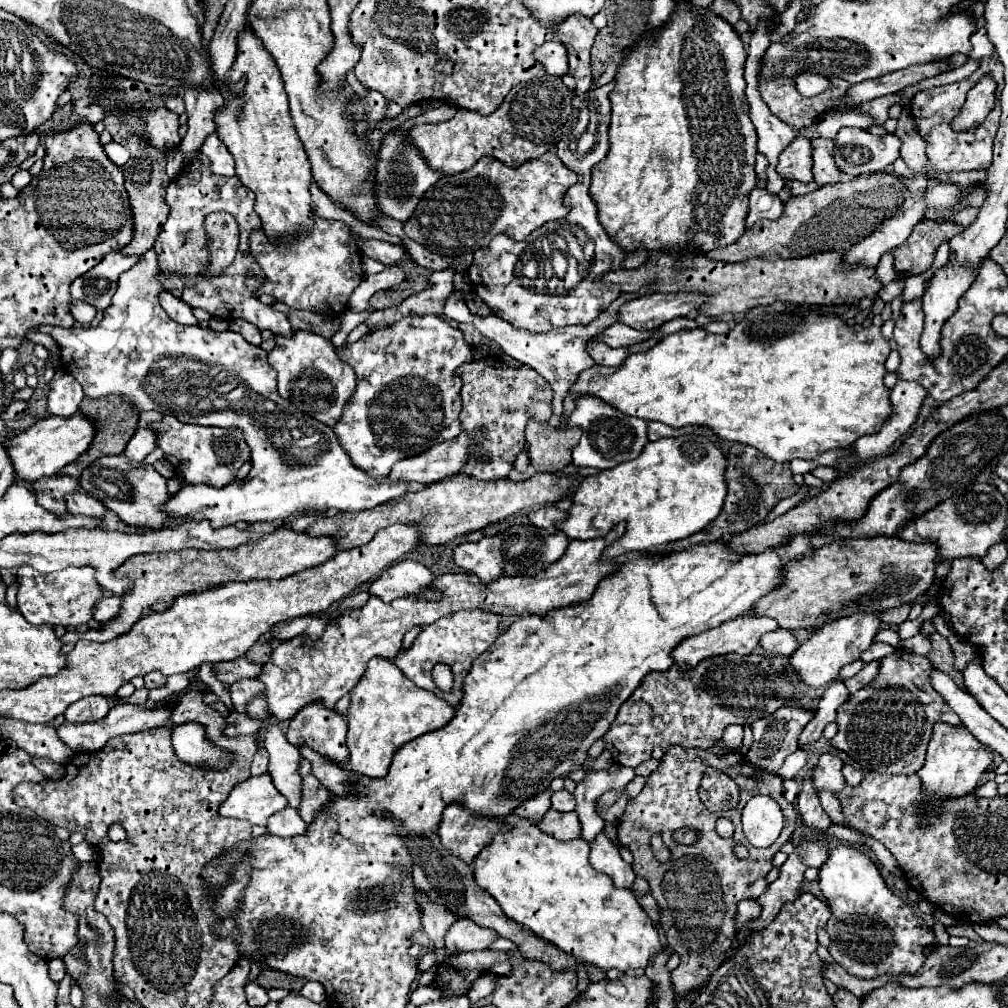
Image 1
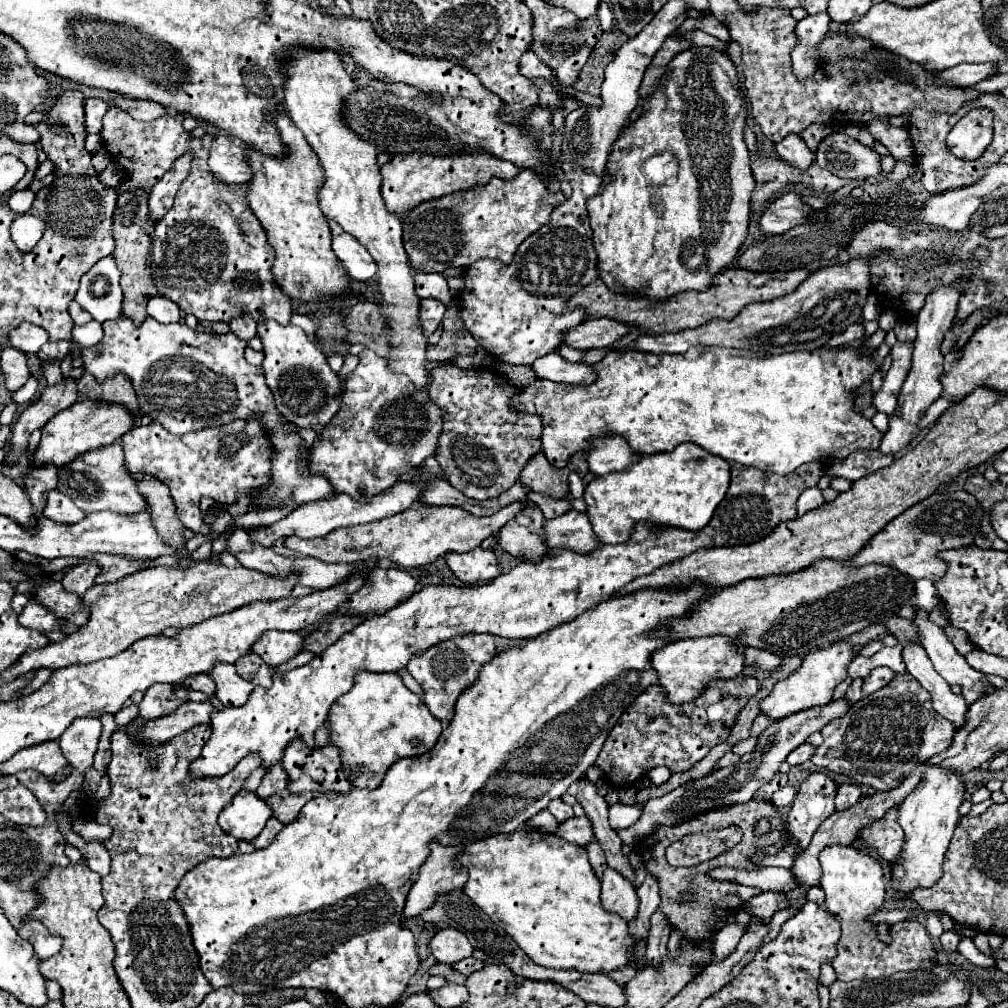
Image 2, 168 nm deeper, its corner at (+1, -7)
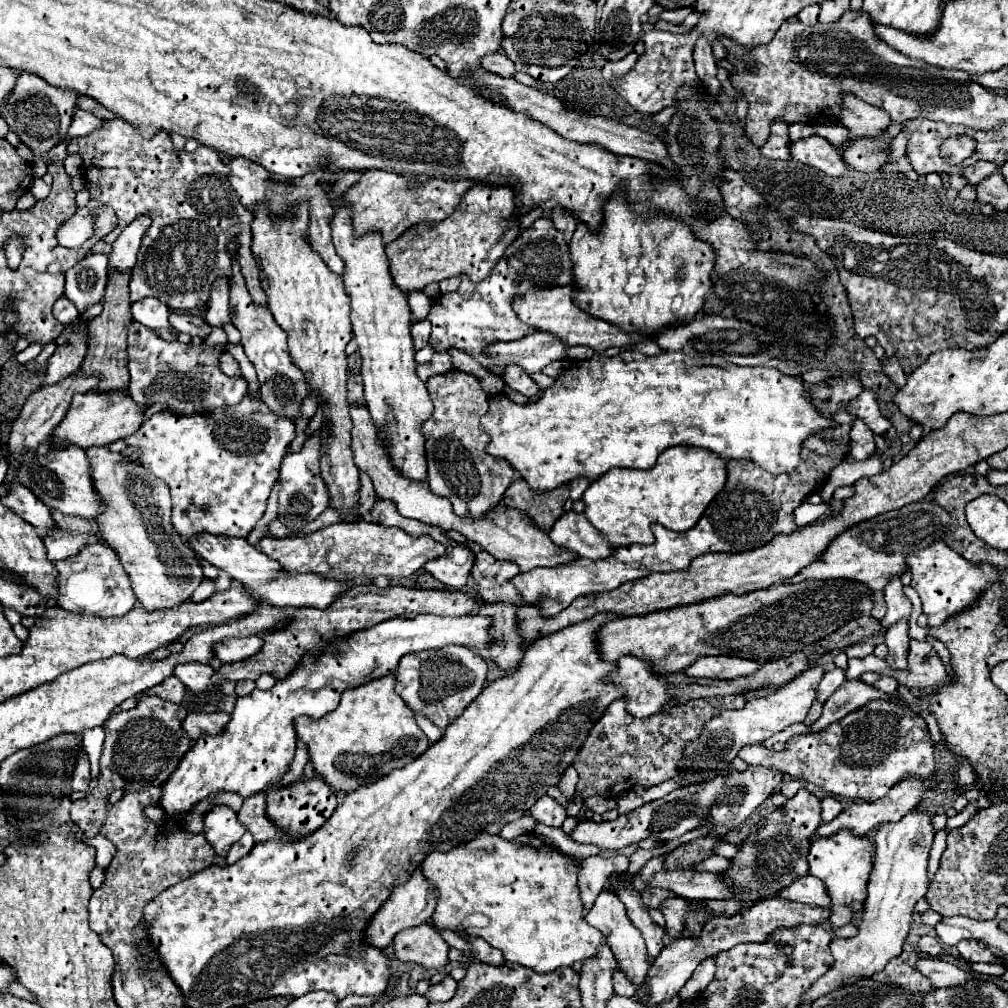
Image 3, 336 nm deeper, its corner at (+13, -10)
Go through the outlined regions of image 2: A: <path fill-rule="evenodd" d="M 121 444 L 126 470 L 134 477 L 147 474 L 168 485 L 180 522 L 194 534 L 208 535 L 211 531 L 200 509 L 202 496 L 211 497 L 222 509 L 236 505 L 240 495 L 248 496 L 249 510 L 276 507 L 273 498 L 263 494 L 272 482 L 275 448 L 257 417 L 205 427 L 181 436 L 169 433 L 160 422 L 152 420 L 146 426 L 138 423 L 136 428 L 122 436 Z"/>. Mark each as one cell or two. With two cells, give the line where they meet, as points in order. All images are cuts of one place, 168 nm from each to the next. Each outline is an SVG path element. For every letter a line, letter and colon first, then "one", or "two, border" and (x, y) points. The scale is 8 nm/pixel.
A: one

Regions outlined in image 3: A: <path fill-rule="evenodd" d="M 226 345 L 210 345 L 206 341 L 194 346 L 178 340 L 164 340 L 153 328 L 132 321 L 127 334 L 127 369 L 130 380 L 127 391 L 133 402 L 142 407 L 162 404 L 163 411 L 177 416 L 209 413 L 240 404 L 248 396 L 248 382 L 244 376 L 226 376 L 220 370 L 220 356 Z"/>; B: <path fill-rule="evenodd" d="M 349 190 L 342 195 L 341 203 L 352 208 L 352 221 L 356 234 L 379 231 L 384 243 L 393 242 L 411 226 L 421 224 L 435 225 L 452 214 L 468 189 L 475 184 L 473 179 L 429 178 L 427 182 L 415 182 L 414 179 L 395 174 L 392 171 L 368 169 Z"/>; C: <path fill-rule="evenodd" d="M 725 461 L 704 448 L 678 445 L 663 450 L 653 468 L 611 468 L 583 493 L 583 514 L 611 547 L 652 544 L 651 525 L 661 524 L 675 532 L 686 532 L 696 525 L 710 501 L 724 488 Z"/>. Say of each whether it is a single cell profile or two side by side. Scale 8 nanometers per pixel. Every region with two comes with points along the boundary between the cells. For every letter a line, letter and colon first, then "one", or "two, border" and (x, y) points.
A: one
B: one
C: one

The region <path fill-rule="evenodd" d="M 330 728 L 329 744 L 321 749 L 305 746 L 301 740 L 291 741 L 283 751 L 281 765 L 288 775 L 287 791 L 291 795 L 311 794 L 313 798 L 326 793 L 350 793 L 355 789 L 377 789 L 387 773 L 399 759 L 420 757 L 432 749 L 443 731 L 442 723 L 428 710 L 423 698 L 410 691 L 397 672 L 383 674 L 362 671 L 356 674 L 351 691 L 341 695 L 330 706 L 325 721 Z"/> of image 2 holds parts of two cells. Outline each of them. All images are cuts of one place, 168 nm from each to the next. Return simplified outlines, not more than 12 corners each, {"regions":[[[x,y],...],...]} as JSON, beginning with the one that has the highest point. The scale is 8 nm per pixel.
{"regions":[[[397,672],[356,674],[329,744],[355,789],[443,731]],[[291,741],[281,765],[291,795],[315,798],[353,788],[340,751]]]}

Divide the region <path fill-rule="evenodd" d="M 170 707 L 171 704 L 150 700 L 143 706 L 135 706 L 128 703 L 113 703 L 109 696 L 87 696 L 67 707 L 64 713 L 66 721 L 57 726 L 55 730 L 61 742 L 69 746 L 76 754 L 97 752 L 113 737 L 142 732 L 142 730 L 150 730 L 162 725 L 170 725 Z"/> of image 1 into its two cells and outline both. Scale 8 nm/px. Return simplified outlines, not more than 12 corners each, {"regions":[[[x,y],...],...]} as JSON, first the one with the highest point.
{"regions":[[[87,696],[65,710],[68,722],[101,720],[112,708],[112,698]],[[115,702],[101,720],[55,730],[76,754],[113,737],[170,725],[171,704]]]}

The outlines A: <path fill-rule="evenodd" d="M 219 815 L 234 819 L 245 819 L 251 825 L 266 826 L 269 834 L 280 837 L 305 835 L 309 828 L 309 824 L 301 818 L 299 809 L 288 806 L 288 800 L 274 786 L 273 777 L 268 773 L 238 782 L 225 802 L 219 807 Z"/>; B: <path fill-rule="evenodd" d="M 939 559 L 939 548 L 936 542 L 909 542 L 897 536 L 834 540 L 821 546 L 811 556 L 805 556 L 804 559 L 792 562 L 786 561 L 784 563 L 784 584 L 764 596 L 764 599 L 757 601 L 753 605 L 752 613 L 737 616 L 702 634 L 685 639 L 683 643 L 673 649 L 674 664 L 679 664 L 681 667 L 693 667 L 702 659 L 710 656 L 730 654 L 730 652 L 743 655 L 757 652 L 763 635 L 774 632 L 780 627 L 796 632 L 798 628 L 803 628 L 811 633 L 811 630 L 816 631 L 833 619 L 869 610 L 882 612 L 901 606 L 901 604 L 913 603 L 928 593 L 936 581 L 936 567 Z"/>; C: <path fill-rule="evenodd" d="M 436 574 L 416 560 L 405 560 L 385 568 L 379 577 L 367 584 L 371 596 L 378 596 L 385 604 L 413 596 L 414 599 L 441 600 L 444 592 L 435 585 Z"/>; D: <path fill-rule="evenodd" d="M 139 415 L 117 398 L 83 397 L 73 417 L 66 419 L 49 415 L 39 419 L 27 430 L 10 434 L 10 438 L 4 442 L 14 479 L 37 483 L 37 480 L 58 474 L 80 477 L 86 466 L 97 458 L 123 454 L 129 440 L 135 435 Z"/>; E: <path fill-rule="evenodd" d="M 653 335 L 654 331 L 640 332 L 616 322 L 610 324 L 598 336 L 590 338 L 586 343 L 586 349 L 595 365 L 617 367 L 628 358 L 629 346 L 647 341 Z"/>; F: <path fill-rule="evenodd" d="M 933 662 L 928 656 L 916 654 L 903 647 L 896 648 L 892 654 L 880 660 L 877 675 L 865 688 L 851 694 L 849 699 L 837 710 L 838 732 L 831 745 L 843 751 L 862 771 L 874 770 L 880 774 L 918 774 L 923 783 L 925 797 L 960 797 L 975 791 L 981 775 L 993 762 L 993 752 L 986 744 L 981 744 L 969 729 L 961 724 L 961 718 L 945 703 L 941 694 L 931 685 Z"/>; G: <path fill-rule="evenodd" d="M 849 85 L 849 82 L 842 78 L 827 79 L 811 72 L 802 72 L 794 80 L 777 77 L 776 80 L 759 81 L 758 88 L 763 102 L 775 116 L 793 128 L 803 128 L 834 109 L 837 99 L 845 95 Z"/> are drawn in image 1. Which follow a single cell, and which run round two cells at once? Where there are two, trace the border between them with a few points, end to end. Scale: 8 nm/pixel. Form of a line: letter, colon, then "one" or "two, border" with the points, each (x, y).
A: two, border (287, 804), (285, 807), (275, 811), (267, 819), (266, 825)
B: two, border (752, 614), (768, 615), (780, 626)
C: one
D: two, border (78, 410), (94, 428), (92, 439), (85, 450), (70, 461), (59, 473)
E: two, border (628, 347), (610, 347), (600, 341), (595, 341), (587, 350)
F: two, border (960, 724), (938, 721), (932, 727), (924, 762), (915, 772)
G: two, border (830, 79), (830, 86), (827, 89), (811, 96), (802, 95), (796, 89), (794, 80)

